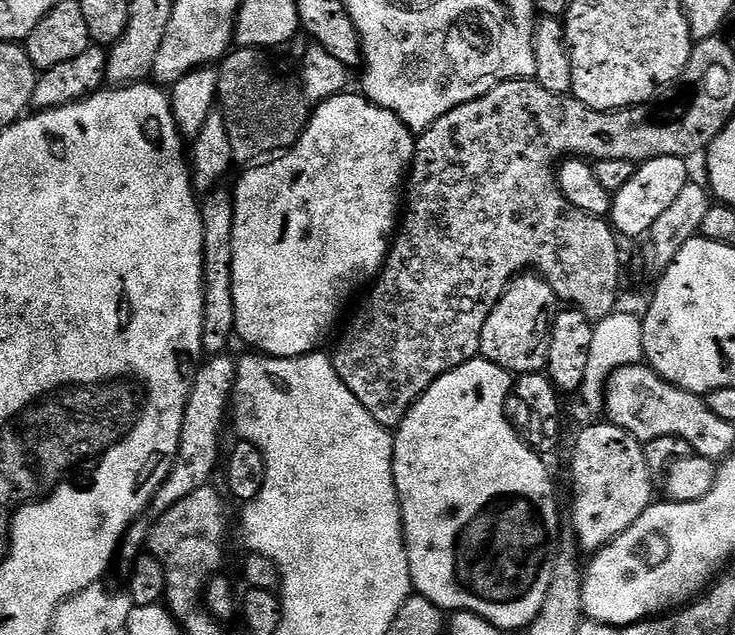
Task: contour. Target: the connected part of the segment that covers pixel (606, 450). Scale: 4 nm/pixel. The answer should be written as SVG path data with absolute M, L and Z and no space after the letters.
M611 422L592 424L584 428L576 436L576 445L572 448L572 528L580 545L581 553L595 554L618 538L638 518L642 518L644 511L654 502L652 484L654 477L650 474L650 466L646 462L644 444L634 438L622 426Z

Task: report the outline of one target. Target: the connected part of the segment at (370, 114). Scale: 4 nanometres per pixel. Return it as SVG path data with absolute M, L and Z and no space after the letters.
M348 95L319 101L300 141L275 158L241 171L244 173L234 187L235 335L257 353L278 358L315 353L319 349L316 347L331 334L348 299L364 283L367 285L379 276L398 231L402 189L416 154L417 137L398 116L367 96Z

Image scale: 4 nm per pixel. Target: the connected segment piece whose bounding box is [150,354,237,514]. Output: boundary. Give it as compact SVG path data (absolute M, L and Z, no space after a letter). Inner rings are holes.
M209 355L195 369L192 393L188 399L188 416L184 419L180 456L176 459L176 464L172 467L172 473L166 478L166 482L154 494L150 505L151 511L154 510L156 514L170 510L174 502L182 502L182 498L194 494L194 490L213 483L212 475L220 464L220 439L224 436L224 419L227 416L229 419L230 405L233 403L236 391L237 361L231 360L229 356Z

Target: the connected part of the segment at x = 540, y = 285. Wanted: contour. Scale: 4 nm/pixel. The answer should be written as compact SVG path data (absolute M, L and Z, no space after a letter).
M521 274L505 288L498 306L482 326L480 356L513 374L540 374L548 367L552 327L556 321L556 291L540 274Z

